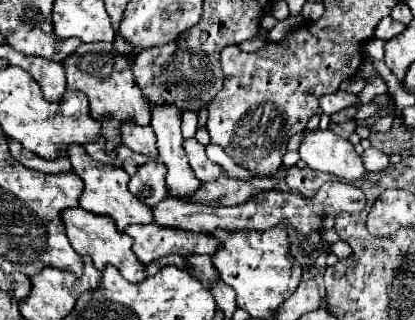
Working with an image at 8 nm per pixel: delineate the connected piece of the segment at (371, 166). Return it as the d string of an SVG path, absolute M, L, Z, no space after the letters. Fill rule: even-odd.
M367 148L363 154L361 154L361 160L363 160L363 164L365 164L365 168L369 170L369 172L381 172L383 168L387 168L387 164L389 164L389 156L387 154L383 154L383 152L379 152L377 148Z

